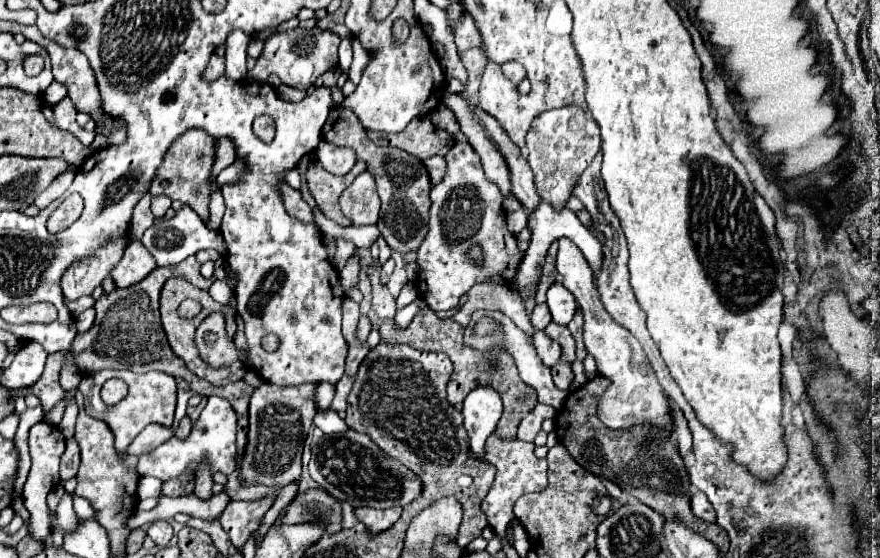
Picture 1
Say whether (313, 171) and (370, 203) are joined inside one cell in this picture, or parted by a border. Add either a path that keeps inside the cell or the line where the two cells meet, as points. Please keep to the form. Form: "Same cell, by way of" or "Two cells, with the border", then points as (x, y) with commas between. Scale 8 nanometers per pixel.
Two cells, with the border (351, 225), (351, 222), (342, 214), (339, 197), (350, 184), (353, 184), (356, 176), (367, 171)

